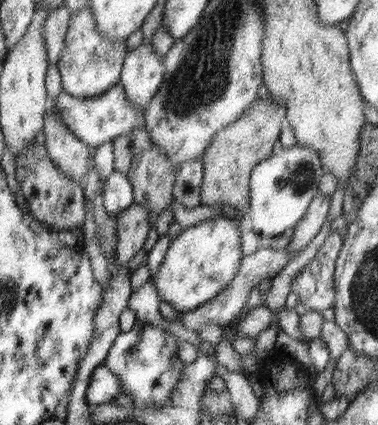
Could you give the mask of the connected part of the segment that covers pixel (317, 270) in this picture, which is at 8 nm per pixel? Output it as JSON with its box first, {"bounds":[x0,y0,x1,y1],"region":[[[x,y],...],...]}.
{"bounds":[292,232,345,311],"region":[[[333,232],[317,256],[313,256],[305,270],[299,271],[292,290],[308,310],[320,311],[334,307],[337,298],[336,262],[340,258],[345,238]]]}

